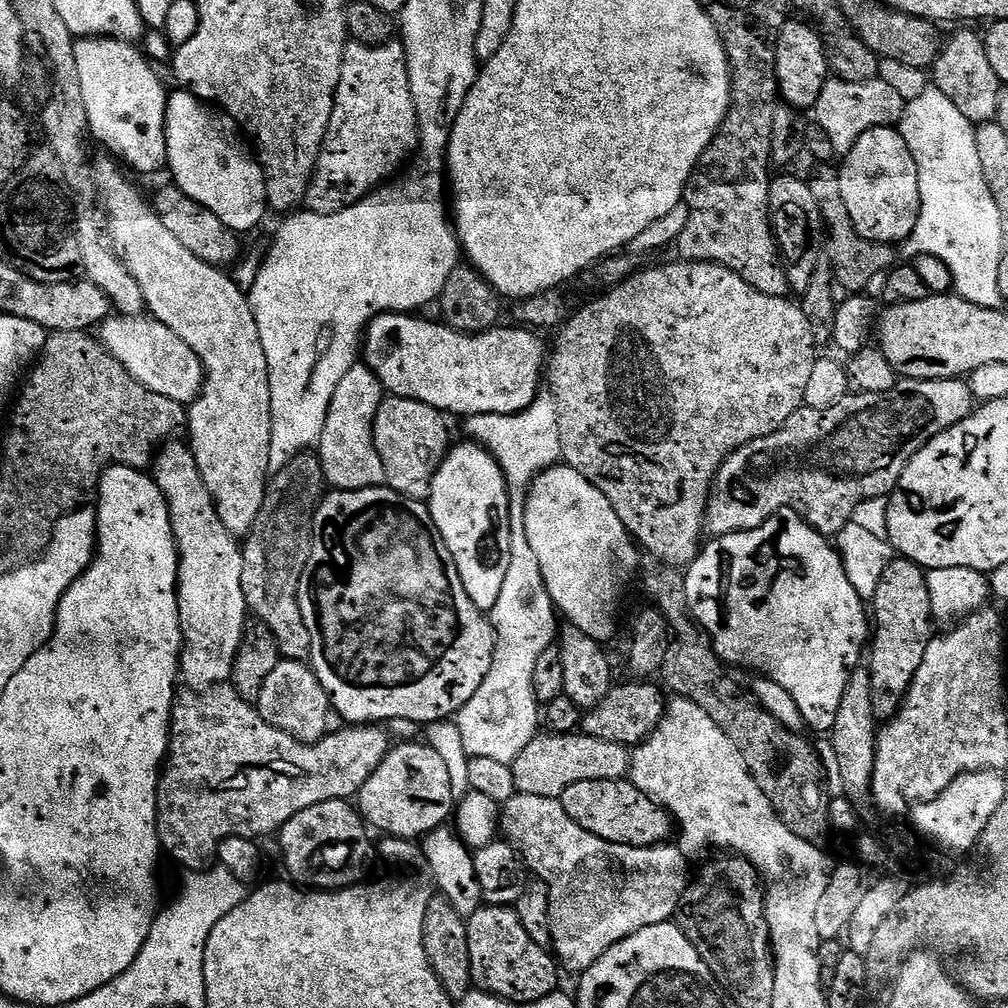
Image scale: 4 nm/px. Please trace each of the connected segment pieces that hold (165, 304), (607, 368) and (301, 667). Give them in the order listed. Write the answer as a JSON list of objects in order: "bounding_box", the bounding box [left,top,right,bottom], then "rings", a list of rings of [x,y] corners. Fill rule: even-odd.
[{"bounding_box":[94,158,274,538],"rings":[[[107,158],[108,160],[96,160],[94,164],[94,175],[96,178],[96,191],[98,193],[99,203],[102,205],[102,211],[106,217],[106,227],[108,235],[112,238],[112,244],[116,247],[116,253],[122,258],[122,262],[126,266],[126,270],[130,270],[130,274],[134,274],[134,282],[138,282],[138,286],[142,286],[142,298],[144,299],[145,309],[150,313],[151,319],[162,322],[170,330],[174,330],[174,334],[178,334],[178,338],[182,338],[186,342],[186,346],[190,346],[190,350],[194,350],[194,354],[198,354],[198,358],[204,364],[205,378],[204,389],[201,390],[198,399],[193,400],[190,407],[187,409],[188,423],[186,430],[188,434],[192,434],[190,439],[190,447],[194,458],[198,462],[198,470],[202,474],[202,482],[206,482],[206,490],[210,490],[213,502],[216,503],[222,522],[226,526],[226,530],[230,530],[232,535],[237,538],[247,537],[254,526],[258,514],[262,510],[262,502],[268,493],[268,481],[270,479],[270,471],[274,464],[274,449],[272,446],[272,411],[270,410],[270,374],[266,366],[266,350],[262,350],[262,338],[258,334],[258,322],[254,322],[254,310],[248,301],[247,291],[242,287],[239,288],[234,281],[227,275],[229,274],[223,268],[215,268],[212,264],[202,262],[202,258],[198,258],[194,254],[190,254],[190,250],[186,250],[186,246],[182,246],[182,242],[178,242],[178,238],[174,238],[174,234],[170,234],[170,230],[166,230],[166,226],[162,226],[162,222],[154,211],[153,205],[144,201],[143,196],[136,190],[135,186],[120,173],[121,165],[115,159]]]},{"bounding_box":[546,262,818,570],"rings":[[[675,262],[676,264],[664,264],[661,268],[645,267],[643,270],[633,273],[628,280],[624,280],[616,287],[609,287],[604,293],[605,296],[597,298],[593,304],[588,304],[580,313],[569,315],[566,323],[559,329],[560,337],[556,340],[556,349],[551,349],[550,361],[546,366],[546,384],[550,387],[550,395],[555,398],[558,406],[558,426],[560,427],[560,437],[562,438],[562,450],[564,451],[562,460],[567,467],[578,470],[578,474],[582,474],[591,484],[598,486],[598,490],[602,490],[602,494],[606,494],[606,498],[610,498],[610,506],[614,506],[614,510],[618,514],[618,518],[622,518],[622,522],[626,526],[626,530],[630,533],[633,541],[638,542],[639,547],[643,549],[647,555],[668,564],[672,568],[681,570],[687,569],[688,565],[695,560],[702,547],[702,539],[700,535],[706,532],[706,517],[708,515],[708,497],[712,491],[712,485],[716,482],[716,473],[728,459],[732,453],[737,452],[742,446],[746,446],[750,442],[754,442],[758,438],[766,438],[770,434],[774,434],[783,426],[788,419],[794,415],[796,411],[804,403],[804,395],[806,394],[806,385],[810,379],[810,373],[813,372],[814,366],[818,359],[818,345],[814,340],[811,322],[806,320],[801,305],[796,300],[788,296],[771,296],[770,294],[762,294],[758,290],[754,290],[754,286],[750,286],[746,282],[742,282],[742,278],[738,278],[738,274],[734,274],[730,270],[726,270],[717,264],[694,264],[691,262]]]},{"bounding_box":[254,659,330,744],"rings":[[[281,659],[280,664],[274,666],[270,678],[266,678],[266,682],[262,685],[262,694],[254,704],[259,708],[260,716],[266,722],[270,722],[270,726],[290,734],[303,744],[318,742],[330,731],[328,692],[322,686],[322,682],[318,682],[316,673],[305,661]]]}]

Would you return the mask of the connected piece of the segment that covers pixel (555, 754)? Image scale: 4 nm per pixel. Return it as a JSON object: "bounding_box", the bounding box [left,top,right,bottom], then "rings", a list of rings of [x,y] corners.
{"bounding_box":[512,734,632,800],"rings":[[[538,734],[518,754],[512,763],[512,773],[519,794],[534,794],[538,798],[559,800],[574,782],[622,780],[629,775],[632,757],[629,749],[618,742],[605,742],[603,738],[590,738],[583,734]]]}

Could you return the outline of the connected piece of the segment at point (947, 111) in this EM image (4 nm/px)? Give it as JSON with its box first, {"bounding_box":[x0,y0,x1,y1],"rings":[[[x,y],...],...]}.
{"bounding_box":[898,86,1006,309],"rings":[[[929,86],[926,94],[905,103],[898,130],[906,146],[910,146],[910,154],[914,154],[920,191],[918,226],[902,245],[903,259],[912,262],[917,256],[942,258],[952,275],[955,295],[974,306],[1003,309],[1006,297],[998,290],[998,266],[1004,245],[1002,218],[982,174],[976,128],[946,94]]]}

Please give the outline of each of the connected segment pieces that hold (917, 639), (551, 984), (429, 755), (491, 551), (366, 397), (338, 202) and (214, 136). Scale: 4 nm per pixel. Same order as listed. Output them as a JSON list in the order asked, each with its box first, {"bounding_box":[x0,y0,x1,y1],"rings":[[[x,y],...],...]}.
[{"bounding_box":[866,558,934,722],"rings":[[[893,558],[882,573],[877,593],[870,601],[870,612],[874,617],[874,627],[870,632],[870,647],[866,652],[866,667],[870,674],[870,690],[874,690],[874,714],[877,721],[887,722],[895,716],[904,700],[905,694],[914,682],[914,674],[918,674],[918,666],[922,666],[922,657],[926,654],[926,646],[934,635],[934,617],[930,602],[930,586],[928,572],[918,567],[913,560]]]},{"bounding_box":[466,906,561,1006],"rings":[[[481,906],[474,915],[467,917],[466,923],[472,983],[479,991],[489,992],[518,1006],[530,1006],[557,991],[559,984],[556,983],[561,973],[553,953],[538,946],[538,942],[522,930],[522,922],[518,922],[518,914],[511,907]]]},{"bounding_box":[358,742,454,838],"rings":[[[425,742],[419,744],[400,744],[391,749],[388,757],[370,774],[370,778],[361,786],[358,793],[358,811],[373,829],[388,832],[392,838],[423,838],[435,833],[436,828],[448,815],[454,812],[454,801],[450,790],[449,771],[442,762],[441,755]]]},{"bounding_box":[426,442,510,614],"rings":[[[475,442],[463,443],[457,448],[455,445],[444,457],[436,477],[432,480],[432,488],[428,492],[426,503],[442,542],[446,542],[446,550],[450,550],[450,558],[454,558],[454,566],[458,566],[458,578],[462,578],[462,586],[466,586],[466,594],[470,594],[470,602],[474,602],[474,606],[478,606],[481,612],[488,614],[498,602],[498,594],[502,594],[506,566],[510,566],[508,483],[499,462],[489,454],[487,448],[481,448]]]},{"bounding_box":[318,362,386,492],"rings":[[[357,362],[338,382],[330,410],[326,414],[326,426],[320,435],[318,455],[324,468],[324,479],[333,489],[357,492],[363,488],[378,488],[384,484],[386,470],[382,458],[374,446],[374,422],[386,393],[380,379],[369,370],[368,365]]]},{"bounding_box":[307,38,419,216],"rings":[[[396,38],[387,44],[345,44],[344,69],[324,148],[308,187],[307,211],[332,216],[365,199],[377,185],[393,175],[391,172],[404,159],[407,161],[417,151],[419,143],[404,45]]]},{"bounding_box":[164,90,269,234],"rings":[[[176,90],[168,97],[164,133],[168,151],[166,168],[176,179],[175,187],[206,206],[206,210],[218,214],[237,234],[245,234],[263,222],[264,212],[269,211],[264,172],[259,160],[246,147],[240,127],[227,114],[199,100],[193,92]]]}]

